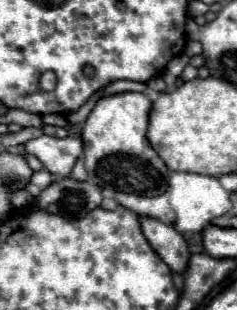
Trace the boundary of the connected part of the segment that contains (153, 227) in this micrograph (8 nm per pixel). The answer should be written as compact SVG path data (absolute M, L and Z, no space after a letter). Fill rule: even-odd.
M148 217L140 219L142 233L146 235L148 243L162 261L176 273L184 273L190 261L190 251L184 237L170 225L160 225L160 221L148 221Z

